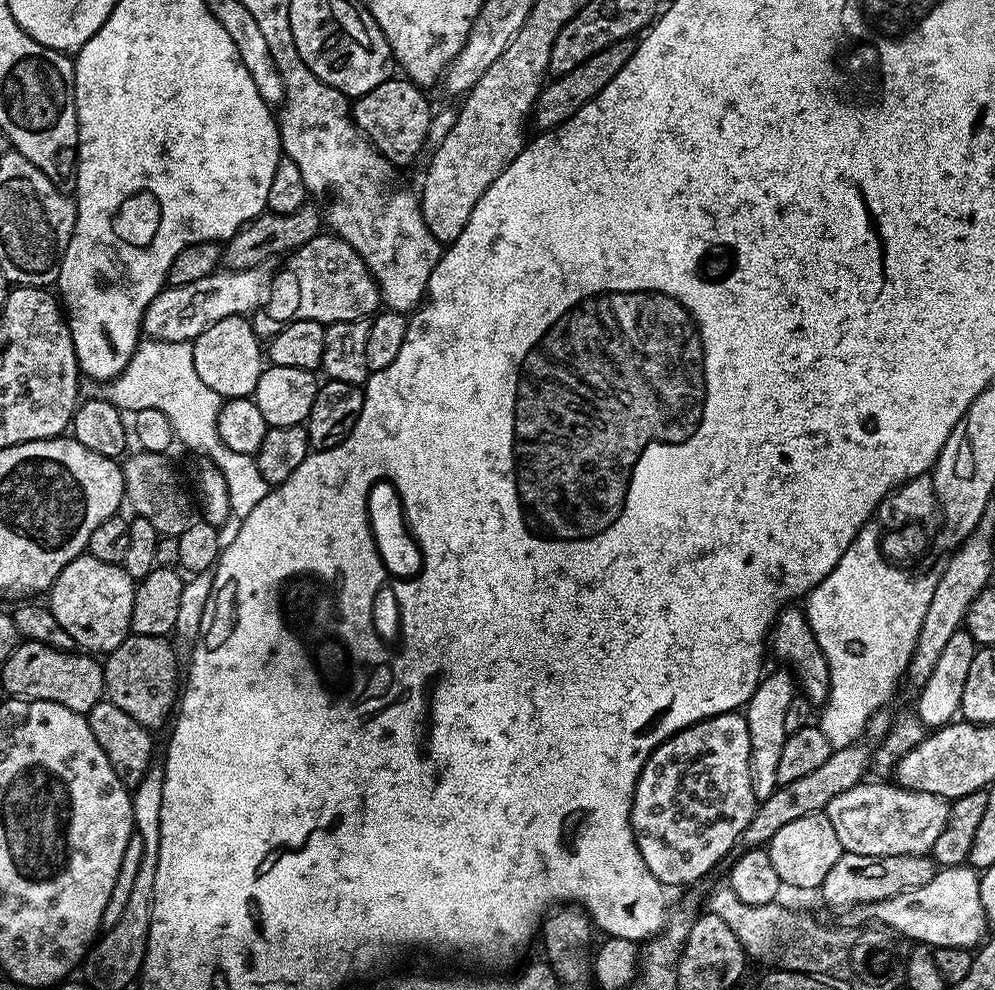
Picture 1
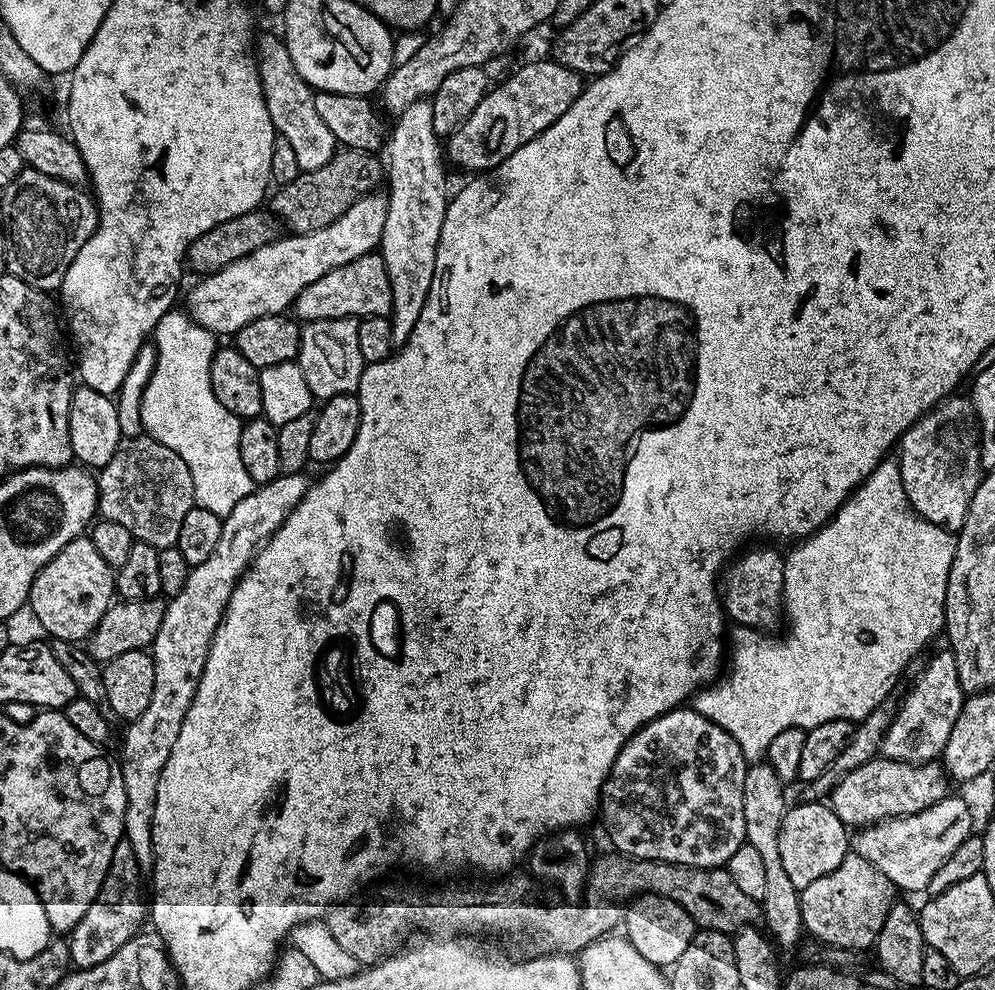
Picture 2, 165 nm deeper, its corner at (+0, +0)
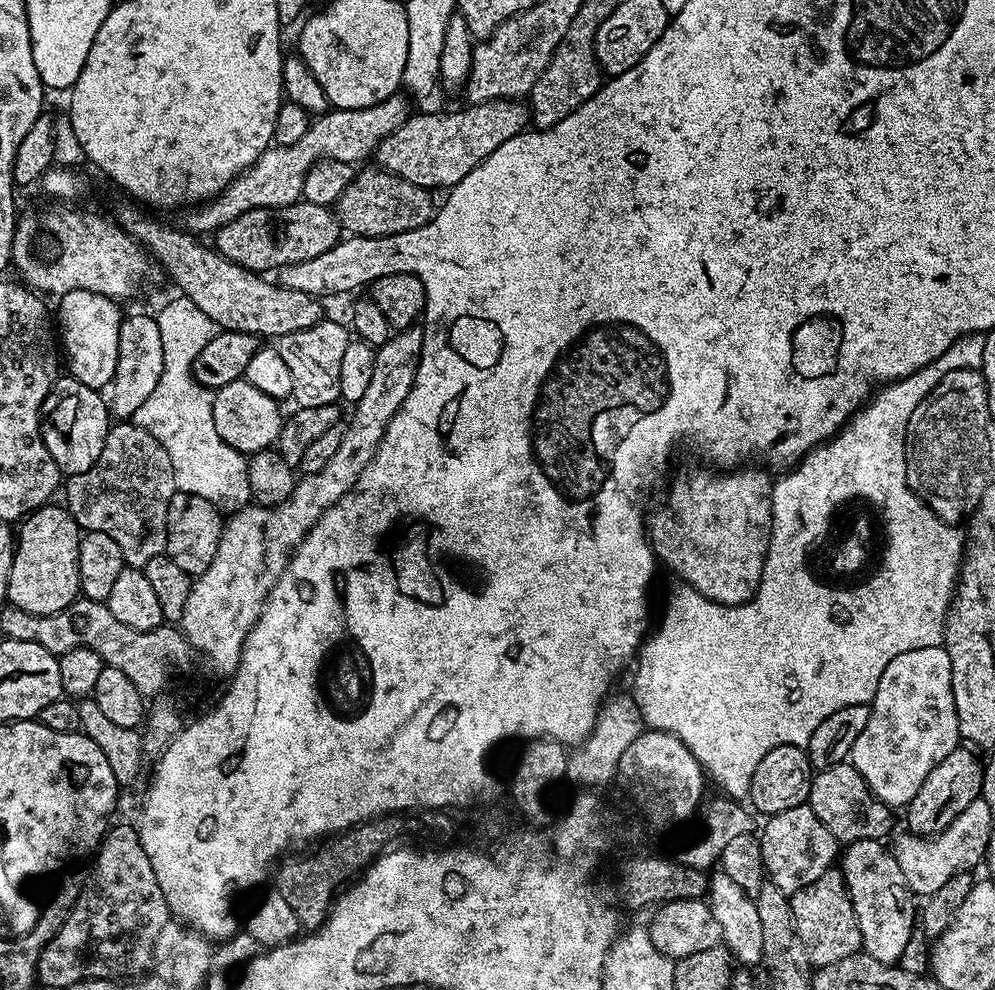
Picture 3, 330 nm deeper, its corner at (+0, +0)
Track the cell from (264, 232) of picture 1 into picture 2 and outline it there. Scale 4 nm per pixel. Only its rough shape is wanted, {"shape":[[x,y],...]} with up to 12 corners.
{"shape":[[341,147],[270,196],[292,234],[330,226],[381,187],[376,152]]}

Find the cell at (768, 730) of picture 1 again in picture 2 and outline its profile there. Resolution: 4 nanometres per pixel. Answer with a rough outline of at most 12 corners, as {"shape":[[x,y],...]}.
{"shape":[[767,762],[746,774],[746,842],[766,869],[762,920],[777,949],[804,932],[800,889],[778,854],[785,785]]}

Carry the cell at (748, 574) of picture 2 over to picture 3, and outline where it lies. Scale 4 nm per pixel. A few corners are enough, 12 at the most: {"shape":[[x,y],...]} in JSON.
{"shape":[[760,466],[692,472],[652,549],[719,604],[756,597],[772,530]]}

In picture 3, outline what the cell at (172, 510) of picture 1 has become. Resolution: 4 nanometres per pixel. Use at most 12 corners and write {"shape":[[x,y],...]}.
{"shape":[[135,422],[108,429],[66,507],[143,568],[168,547],[178,491],[167,450]]}

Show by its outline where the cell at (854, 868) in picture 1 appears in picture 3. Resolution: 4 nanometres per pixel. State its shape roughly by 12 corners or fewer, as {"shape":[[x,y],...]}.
{"shape":[[839,867],[790,899],[816,968],[861,951]]}

